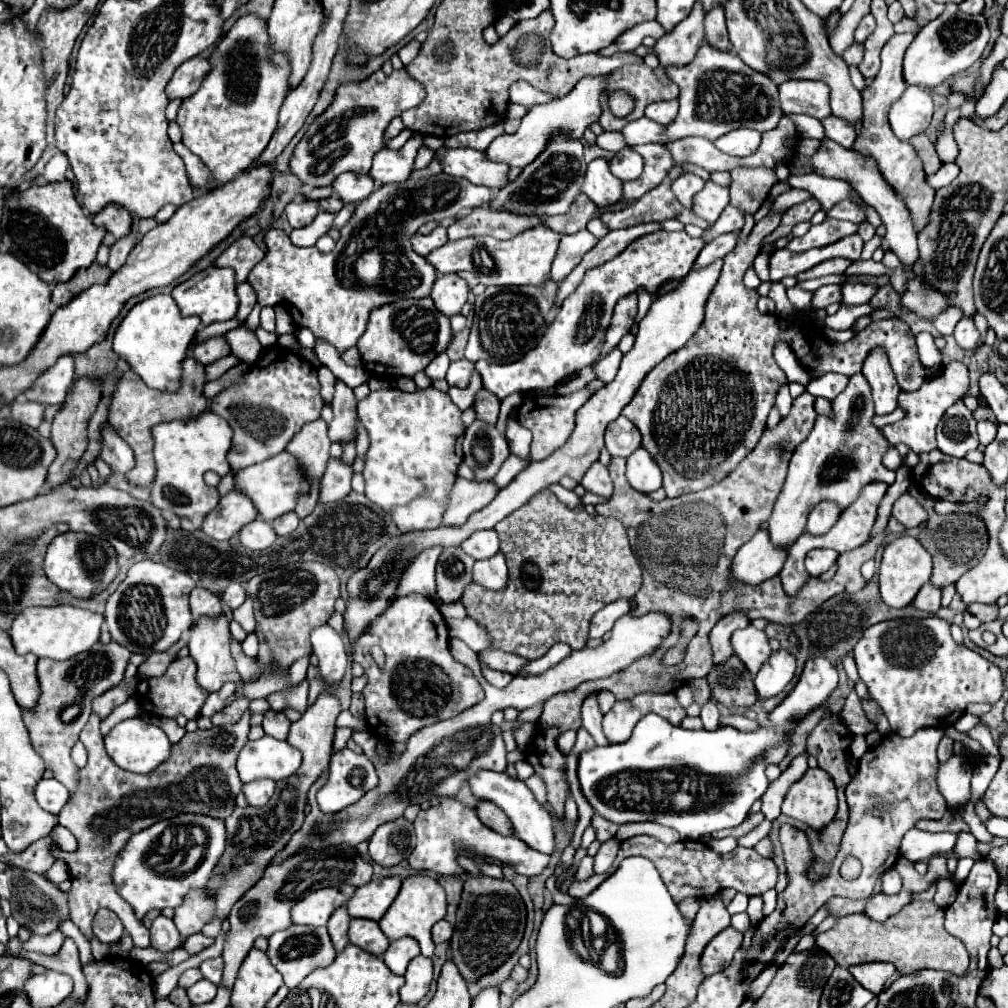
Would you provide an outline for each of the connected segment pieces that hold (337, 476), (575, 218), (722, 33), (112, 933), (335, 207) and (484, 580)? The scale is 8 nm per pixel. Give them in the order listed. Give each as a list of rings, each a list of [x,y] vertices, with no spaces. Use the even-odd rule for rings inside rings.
[[[330,460],[326,472],[320,480],[320,504],[330,504],[346,498],[350,494],[350,480],[352,480],[352,466],[342,464],[342,460]]]
[[[578,194],[578,198],[574,200],[574,206],[570,206],[570,212],[562,214],[562,216],[538,216],[538,218],[554,232],[574,234],[574,232],[586,228],[588,220],[594,216],[596,210],[598,210],[598,206],[594,206],[594,202],[590,198],[586,198],[586,194]]]
[[[714,4],[714,8],[708,12],[704,20],[704,36],[706,42],[718,50],[732,50],[728,40],[728,30],[724,22],[724,8],[720,4]]]
[[[106,908],[98,910],[98,914],[94,916],[94,924],[92,924],[92,930],[94,930],[94,936],[102,942],[102,944],[112,944],[116,942],[122,932],[124,932],[124,926],[122,922],[118,922],[118,916]]]
[[[332,194],[330,198],[320,200],[320,208],[322,208],[322,210],[326,210],[326,212],[332,212],[332,214],[336,214],[342,206],[344,206],[344,202],[338,198],[338,194]]]
[[[498,552],[490,560],[478,560],[474,564],[474,582],[484,586],[486,590],[504,590],[508,582],[508,568],[504,556]]]

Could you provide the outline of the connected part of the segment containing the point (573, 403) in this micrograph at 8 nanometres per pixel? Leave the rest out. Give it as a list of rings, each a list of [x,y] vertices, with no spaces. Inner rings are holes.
[[[582,388],[582,390],[572,392],[568,396],[536,396],[536,398],[530,398],[518,406],[520,424],[524,428],[528,428],[534,436],[530,460],[538,462],[538,460],[548,458],[556,448],[560,448],[570,438],[570,432],[574,430],[574,414],[582,404],[588,402],[590,396],[592,396],[592,390]]]

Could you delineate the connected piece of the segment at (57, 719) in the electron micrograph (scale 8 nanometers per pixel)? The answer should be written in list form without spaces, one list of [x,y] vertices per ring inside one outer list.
[[[96,642],[96,646],[86,654],[78,654],[64,662],[48,658],[38,660],[42,696],[34,712],[24,710],[24,722],[28,726],[32,746],[46,762],[46,768],[52,770],[54,778],[62,782],[70,792],[78,786],[78,768],[70,758],[70,750],[78,742],[82,728],[92,714],[92,700],[122,682],[130,656],[132,654],[124,646],[118,646],[118,642]]]

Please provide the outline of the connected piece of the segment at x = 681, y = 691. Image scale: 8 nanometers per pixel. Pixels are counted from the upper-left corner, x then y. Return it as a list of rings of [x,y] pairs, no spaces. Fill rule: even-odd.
[[[687,684],[680,686],[680,688],[676,690],[675,695],[683,708],[687,708],[694,702],[693,692]]]

